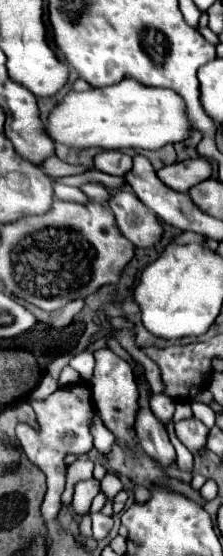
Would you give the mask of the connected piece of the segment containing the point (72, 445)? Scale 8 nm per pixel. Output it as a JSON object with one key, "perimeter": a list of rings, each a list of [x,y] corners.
{"perimeter":[[[71,384],[71,386],[59,388],[45,400],[39,400],[39,402],[31,400],[31,406],[37,414],[39,430],[33,430],[29,424],[19,424],[17,438],[27,458],[35,466],[39,466],[47,476],[47,494],[41,504],[41,512],[45,520],[53,520],[57,518],[61,510],[61,492],[65,488],[65,472],[67,472],[65,458],[69,454],[81,456],[93,448],[89,424],[91,424],[91,412],[95,410],[95,404],[91,396],[91,388],[87,384]]]}

